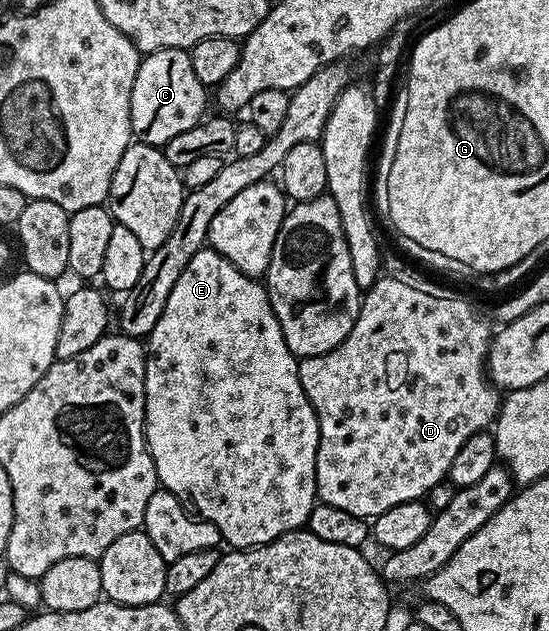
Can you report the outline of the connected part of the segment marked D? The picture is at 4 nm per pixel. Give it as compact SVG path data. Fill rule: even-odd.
M381 274L364 293L361 310L357 313L357 321L351 334L347 334L347 338L343 338L343 342L330 352L318 356L302 356L298 359L299 382L303 386L303 394L307 394L315 410L319 426L317 494L320 503L339 506L339 510L347 510L347 514L366 518L376 517L391 510L391 506L428 497L431 486L448 477L451 461L455 459L455 454L459 454L463 442L467 442L471 434L486 431L496 421L497 411L501 408L502 393L493 387L485 371L485 360L489 357L491 339L490 321L486 320L467 301L460 300L457 296L436 296L432 290L415 290L415 286L407 286L407 282L399 282L399 278Z

